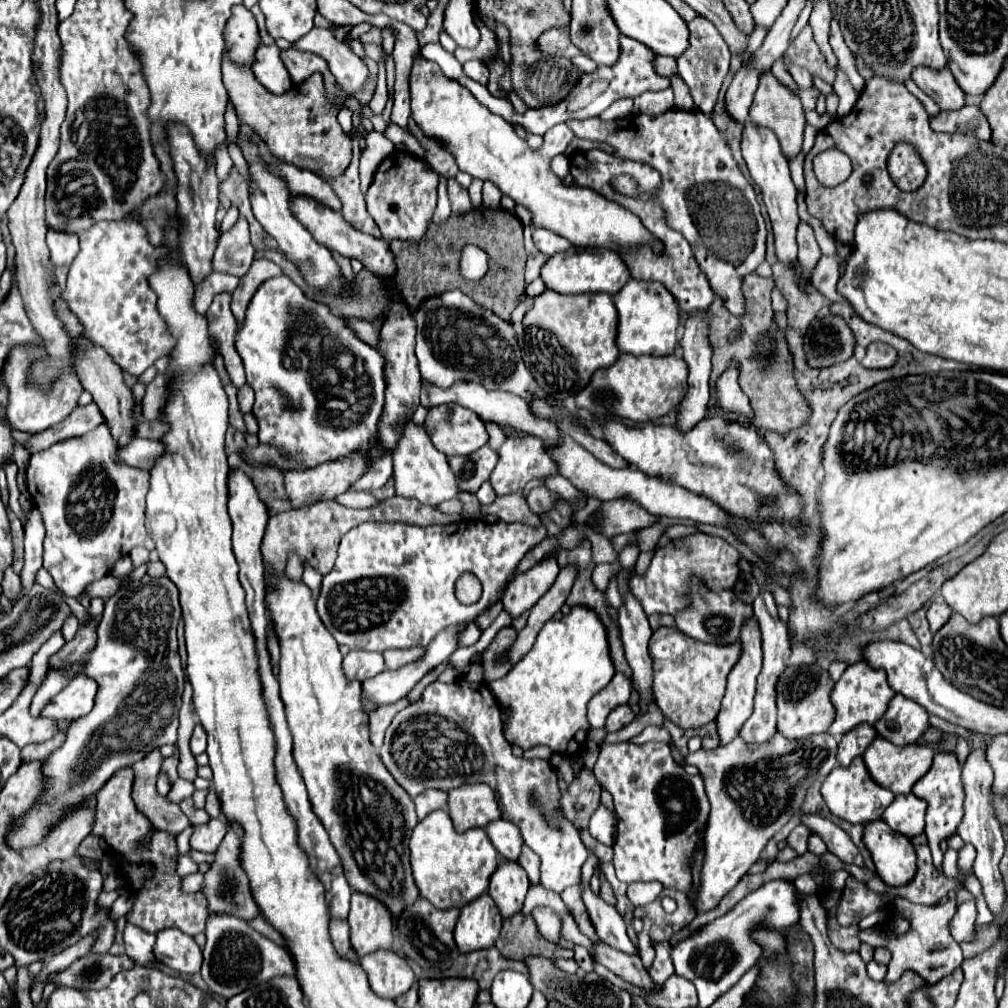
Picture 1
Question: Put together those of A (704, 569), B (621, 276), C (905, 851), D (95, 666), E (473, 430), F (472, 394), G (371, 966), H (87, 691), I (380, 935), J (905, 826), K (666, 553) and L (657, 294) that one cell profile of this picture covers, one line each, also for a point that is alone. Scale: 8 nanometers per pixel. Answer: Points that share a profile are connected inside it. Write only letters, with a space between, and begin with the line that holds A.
A K
B
C
D
E
F
G
H
I
J
L

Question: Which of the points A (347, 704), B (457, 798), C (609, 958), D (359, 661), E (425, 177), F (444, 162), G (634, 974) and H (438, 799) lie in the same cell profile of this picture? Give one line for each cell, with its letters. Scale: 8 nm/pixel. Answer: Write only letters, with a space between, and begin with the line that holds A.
A
B
C G
D
E
F
H

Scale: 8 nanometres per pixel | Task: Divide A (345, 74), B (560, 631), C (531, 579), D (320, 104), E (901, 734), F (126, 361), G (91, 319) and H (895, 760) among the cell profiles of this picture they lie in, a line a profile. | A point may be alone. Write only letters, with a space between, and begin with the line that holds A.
A
B
C
D
E
F G
H

